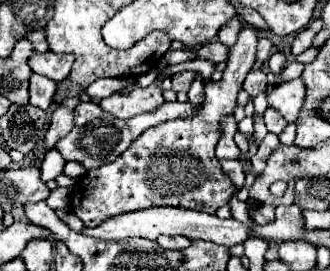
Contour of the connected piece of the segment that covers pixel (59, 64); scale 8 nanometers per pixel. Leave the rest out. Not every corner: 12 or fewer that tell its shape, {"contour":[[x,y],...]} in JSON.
{"contour":[[33,54],[33,72],[55,82],[69,76],[73,54]]}

